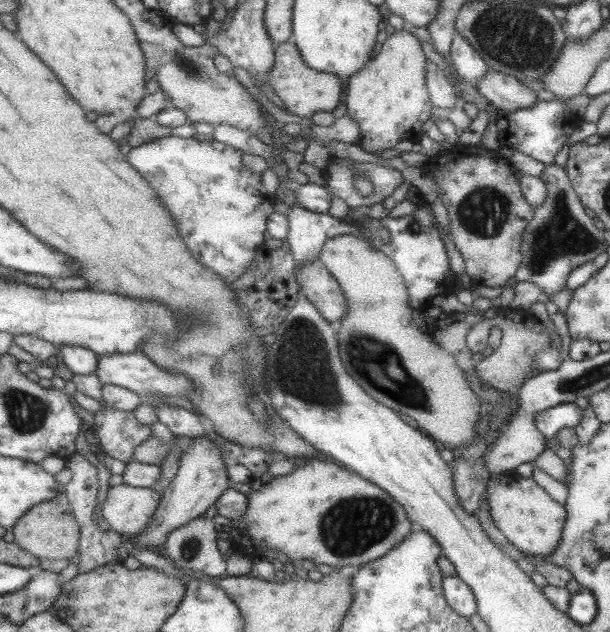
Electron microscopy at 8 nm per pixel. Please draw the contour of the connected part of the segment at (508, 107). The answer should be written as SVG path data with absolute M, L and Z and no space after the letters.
M488 70L476 83L477 92L502 112L527 108L535 104L535 93L510 74Z

